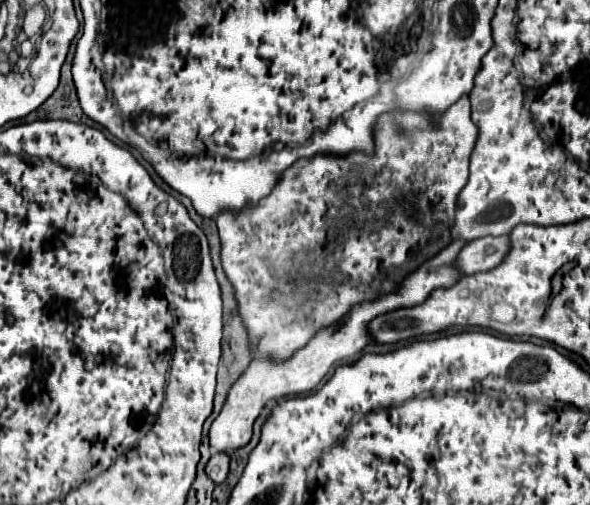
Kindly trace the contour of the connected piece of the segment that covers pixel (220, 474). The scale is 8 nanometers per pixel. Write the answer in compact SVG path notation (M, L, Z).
M214 454L206 464L206 474L214 484L220 484L228 476L228 454Z

